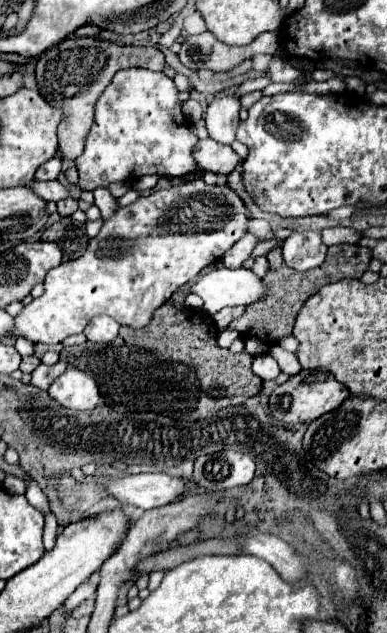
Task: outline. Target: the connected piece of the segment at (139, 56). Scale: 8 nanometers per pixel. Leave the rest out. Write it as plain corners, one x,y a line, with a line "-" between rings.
70,37
40,55
36,63
36,81
40,95
60,107
66,119
58,125
58,151
64,159
76,159
84,151
86,135
94,121
94,103
98,95
110,85
112,77
126,67
164,69
164,55
156,47
122,47
94,37

